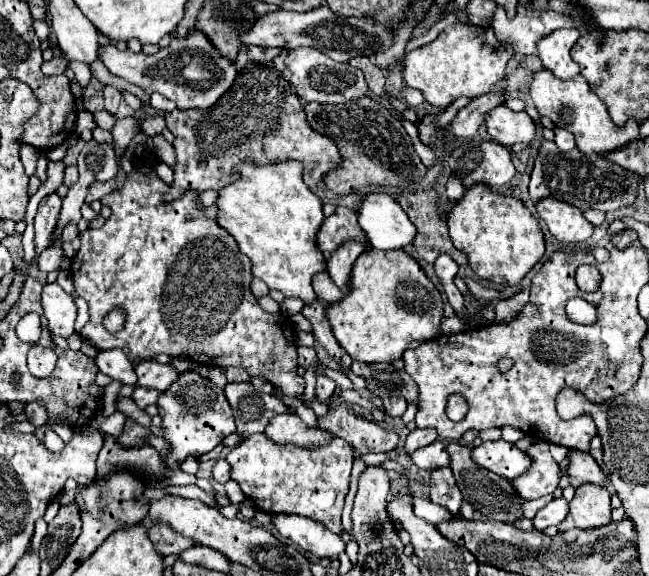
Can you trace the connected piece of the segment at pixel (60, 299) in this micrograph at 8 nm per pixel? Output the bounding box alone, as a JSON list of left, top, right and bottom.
[42,284,76,338]

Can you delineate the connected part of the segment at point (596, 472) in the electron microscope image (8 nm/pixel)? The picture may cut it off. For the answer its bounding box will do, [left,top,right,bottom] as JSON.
[568,450,606,488]

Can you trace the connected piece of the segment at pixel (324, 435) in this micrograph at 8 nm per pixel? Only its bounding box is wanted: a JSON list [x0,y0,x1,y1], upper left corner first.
[264,414,334,450]

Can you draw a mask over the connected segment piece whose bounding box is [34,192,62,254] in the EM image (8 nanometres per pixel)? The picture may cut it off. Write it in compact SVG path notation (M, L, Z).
M52 192L48 194L42 202L40 202L40 208L38 208L38 214L34 218L34 228L36 228L36 236L34 236L34 244L36 244L36 254L40 254L44 248L48 248L52 242L50 242L50 234L52 234L52 228L56 226L56 220L58 220L58 212L60 212L60 204L62 204L62 198Z

